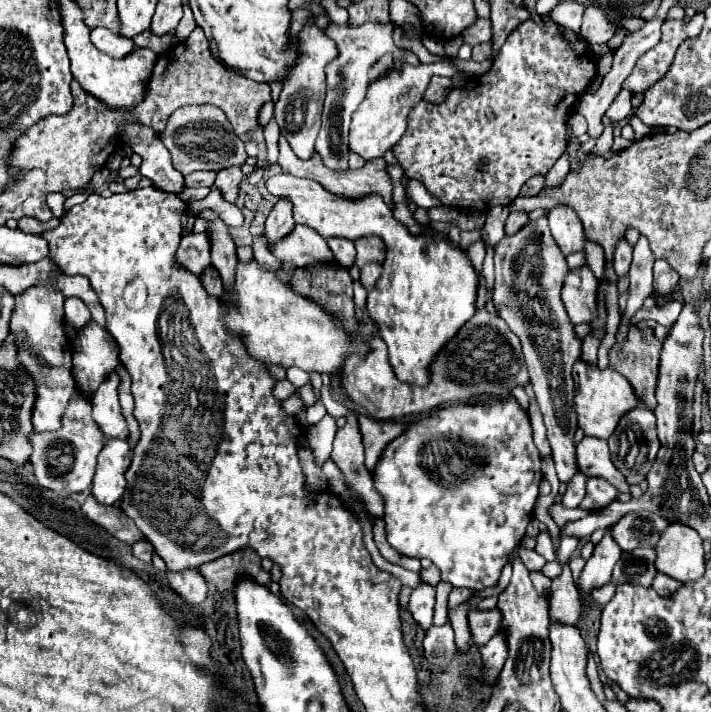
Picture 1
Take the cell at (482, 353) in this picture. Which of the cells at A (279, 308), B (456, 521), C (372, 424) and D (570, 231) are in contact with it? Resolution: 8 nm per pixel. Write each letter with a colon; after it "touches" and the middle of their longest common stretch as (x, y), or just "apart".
A: touches (358, 355)
B: touches (455, 403)
C: touches (379, 418)
D: apart

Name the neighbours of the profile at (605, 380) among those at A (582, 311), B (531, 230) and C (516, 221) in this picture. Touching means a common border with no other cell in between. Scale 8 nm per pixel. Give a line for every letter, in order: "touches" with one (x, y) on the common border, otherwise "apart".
A: apart
B: touches (574, 392)
C: apart

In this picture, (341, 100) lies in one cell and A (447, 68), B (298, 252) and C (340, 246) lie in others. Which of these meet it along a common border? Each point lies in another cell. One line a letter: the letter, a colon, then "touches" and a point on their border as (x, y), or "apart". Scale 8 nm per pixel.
A: touches (352, 115)
B: apart
C: apart

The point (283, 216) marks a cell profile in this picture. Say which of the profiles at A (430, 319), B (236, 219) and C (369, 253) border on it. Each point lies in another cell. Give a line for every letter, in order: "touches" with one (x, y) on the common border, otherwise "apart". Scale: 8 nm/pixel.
A: touches (292, 206)
B: apart
C: apart

